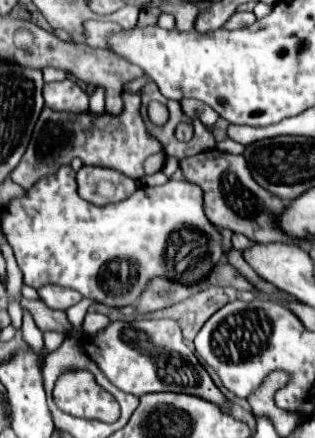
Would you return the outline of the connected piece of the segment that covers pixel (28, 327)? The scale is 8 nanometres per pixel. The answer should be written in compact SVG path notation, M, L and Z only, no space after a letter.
M23 314L23 338L25 342L31 346L31 348L41 348L44 346L43 332L41 332L36 326L32 316L30 314Z

